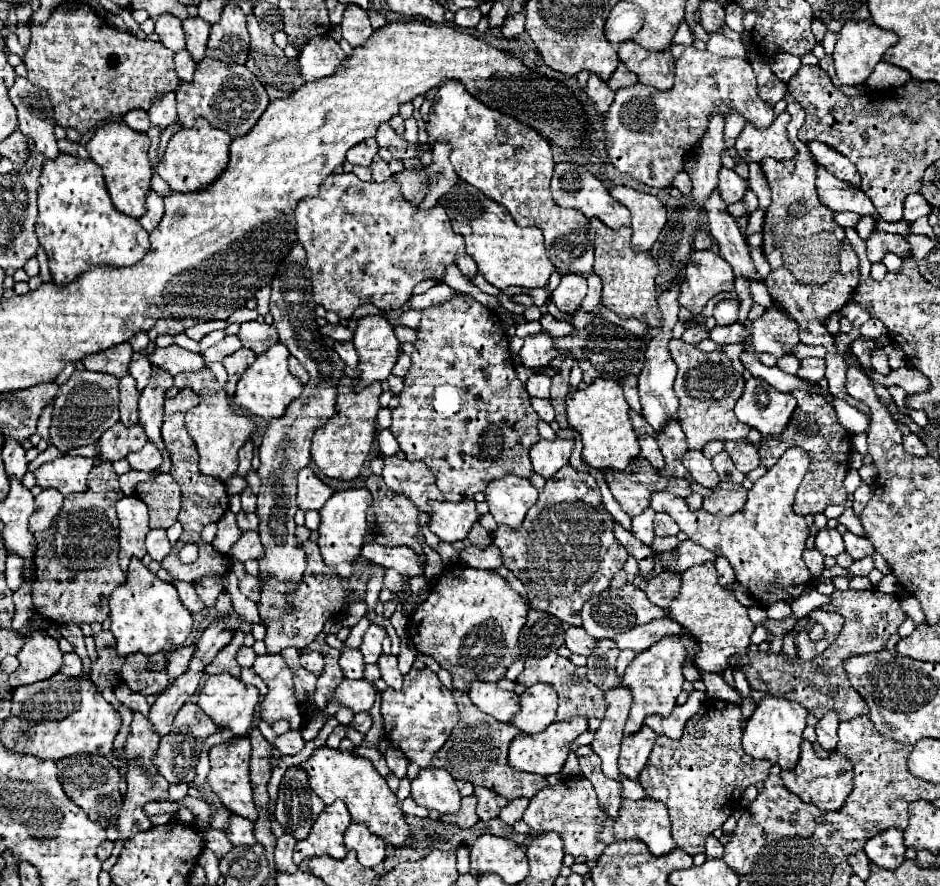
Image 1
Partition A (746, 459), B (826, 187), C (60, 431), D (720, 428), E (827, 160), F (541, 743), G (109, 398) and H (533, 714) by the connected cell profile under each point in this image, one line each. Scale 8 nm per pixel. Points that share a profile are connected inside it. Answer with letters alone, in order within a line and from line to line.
A
B
C G
D
E
F
H

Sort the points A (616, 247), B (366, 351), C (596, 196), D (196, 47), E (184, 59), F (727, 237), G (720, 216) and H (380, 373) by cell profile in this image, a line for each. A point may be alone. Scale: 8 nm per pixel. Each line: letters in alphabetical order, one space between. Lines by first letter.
A
B H
C
D
E
F G

